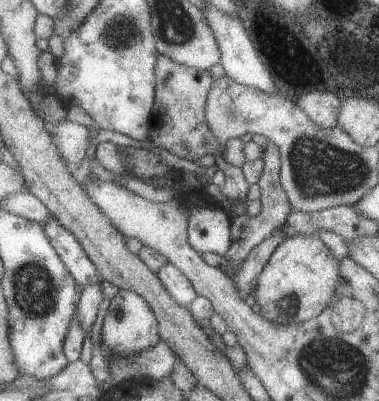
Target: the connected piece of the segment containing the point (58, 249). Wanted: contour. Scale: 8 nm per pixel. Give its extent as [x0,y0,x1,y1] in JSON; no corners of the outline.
[41,216,99,287]

